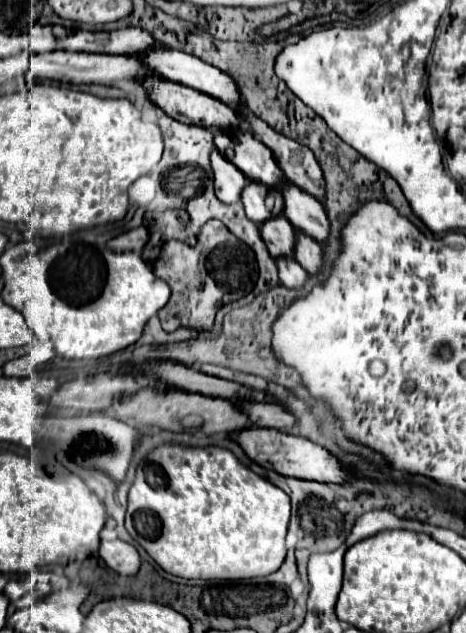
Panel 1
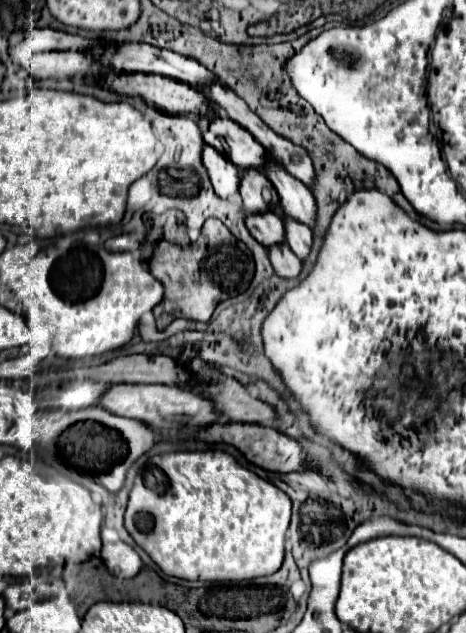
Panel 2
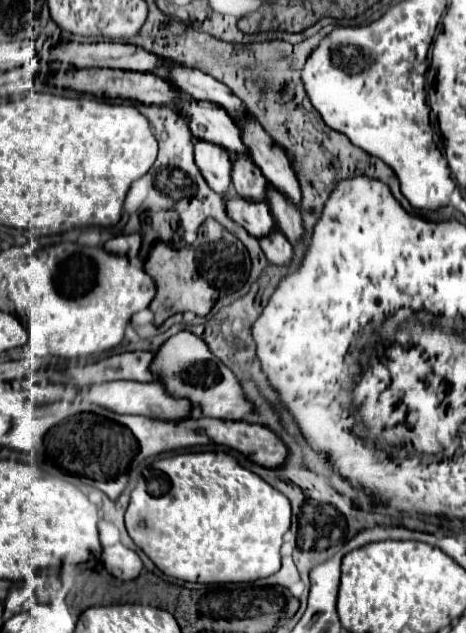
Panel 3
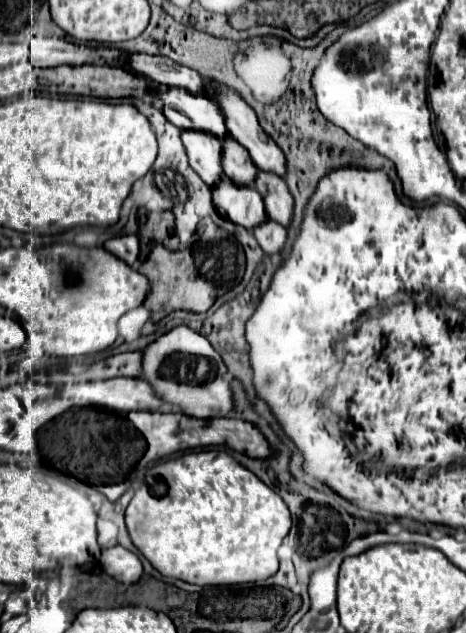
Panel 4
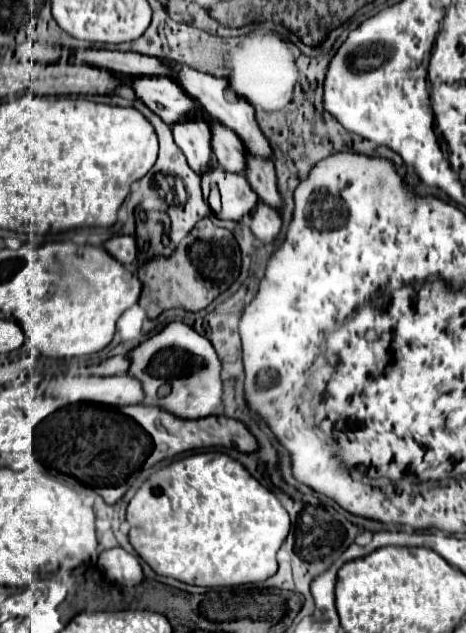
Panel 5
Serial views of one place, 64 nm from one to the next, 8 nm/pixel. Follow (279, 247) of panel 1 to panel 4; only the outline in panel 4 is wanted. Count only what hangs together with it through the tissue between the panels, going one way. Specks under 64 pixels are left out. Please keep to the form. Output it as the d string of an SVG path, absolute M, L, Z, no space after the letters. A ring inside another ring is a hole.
M228 178L220 186L212 186L212 200L224 210L224 218L244 228L254 228L266 220L264 202L254 186L232 186Z

